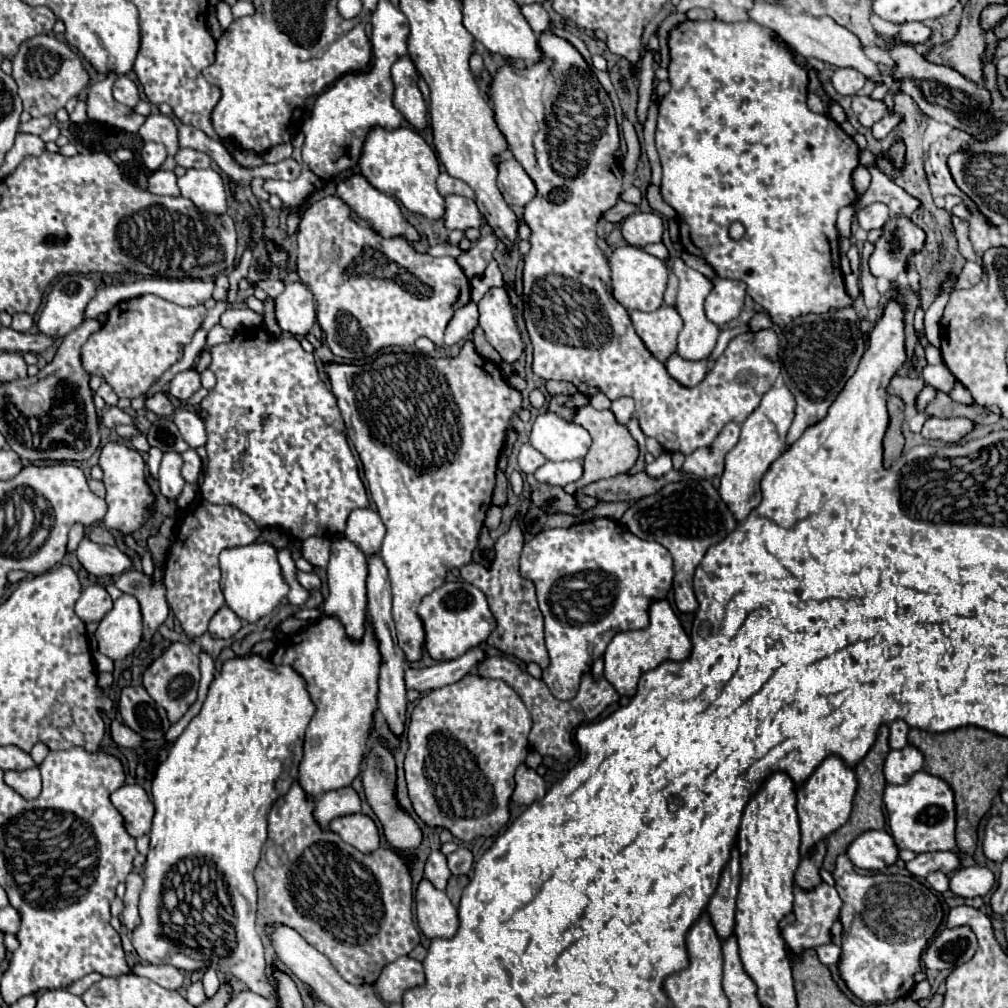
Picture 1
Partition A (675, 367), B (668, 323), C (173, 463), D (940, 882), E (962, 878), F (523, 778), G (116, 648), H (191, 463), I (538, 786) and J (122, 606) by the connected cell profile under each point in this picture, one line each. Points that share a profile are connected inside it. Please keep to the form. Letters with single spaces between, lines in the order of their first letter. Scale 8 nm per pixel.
A
B
C
D
E
F I
G J
H

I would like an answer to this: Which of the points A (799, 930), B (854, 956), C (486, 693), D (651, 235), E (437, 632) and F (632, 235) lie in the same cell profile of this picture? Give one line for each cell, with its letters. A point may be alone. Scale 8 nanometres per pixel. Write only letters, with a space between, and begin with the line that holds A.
A
B
C
D F
E

